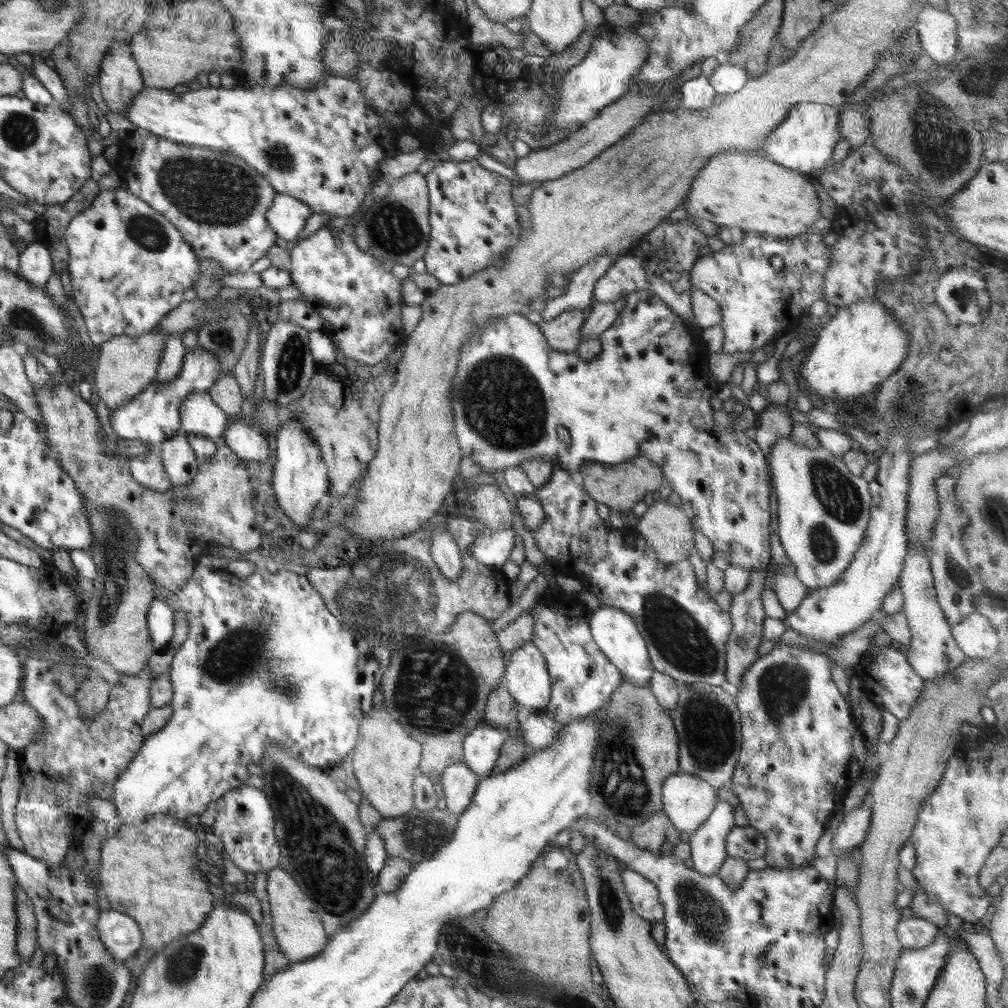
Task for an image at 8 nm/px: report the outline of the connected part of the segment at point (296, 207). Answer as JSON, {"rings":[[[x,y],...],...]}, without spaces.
{"rings":[[[277,193],[266,212],[266,221],[276,232],[280,243],[289,246],[295,243],[312,213],[304,201],[286,193]]]}

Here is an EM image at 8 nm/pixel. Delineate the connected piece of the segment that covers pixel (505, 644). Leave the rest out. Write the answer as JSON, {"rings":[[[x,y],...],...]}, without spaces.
{"rings":[[[529,608],[516,620],[512,620],[508,626],[497,632],[498,644],[504,652],[506,665],[509,662],[509,656],[520,648],[524,643],[532,640],[534,636],[534,622],[532,622],[532,608]]]}

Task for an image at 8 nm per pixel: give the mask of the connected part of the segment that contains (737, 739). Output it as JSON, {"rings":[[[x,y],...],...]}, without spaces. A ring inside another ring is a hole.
{"rings":[[[706,683],[680,684],[679,702],[674,711],[669,714],[673,721],[679,742],[679,768],[698,779],[704,780],[714,790],[729,785],[733,778],[743,737],[741,734],[741,715],[736,704],[736,697],[728,687],[719,687]]]}

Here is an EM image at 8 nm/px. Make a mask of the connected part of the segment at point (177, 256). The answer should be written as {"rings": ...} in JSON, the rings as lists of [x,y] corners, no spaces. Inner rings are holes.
{"rings":[[[124,185],[96,196],[95,202],[68,225],[64,239],[70,258],[67,271],[73,302],[82,313],[88,338],[98,345],[115,336],[147,335],[164,316],[185,301],[184,294],[194,287],[201,272],[201,262],[175,226]]]}

